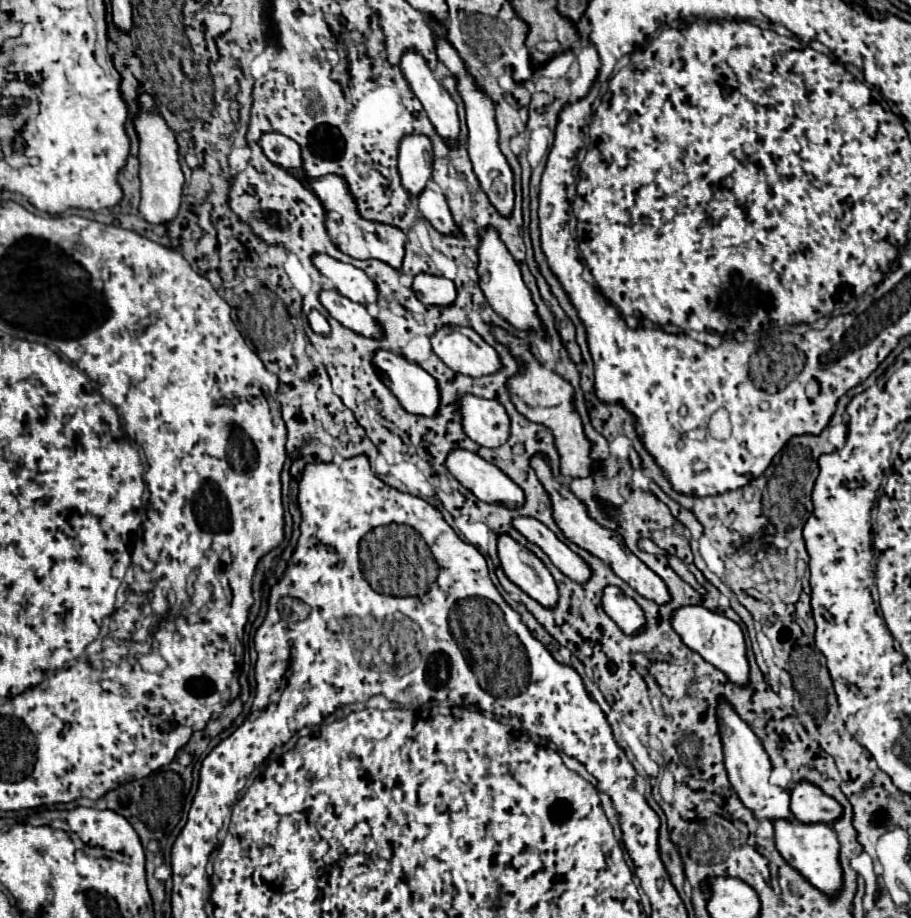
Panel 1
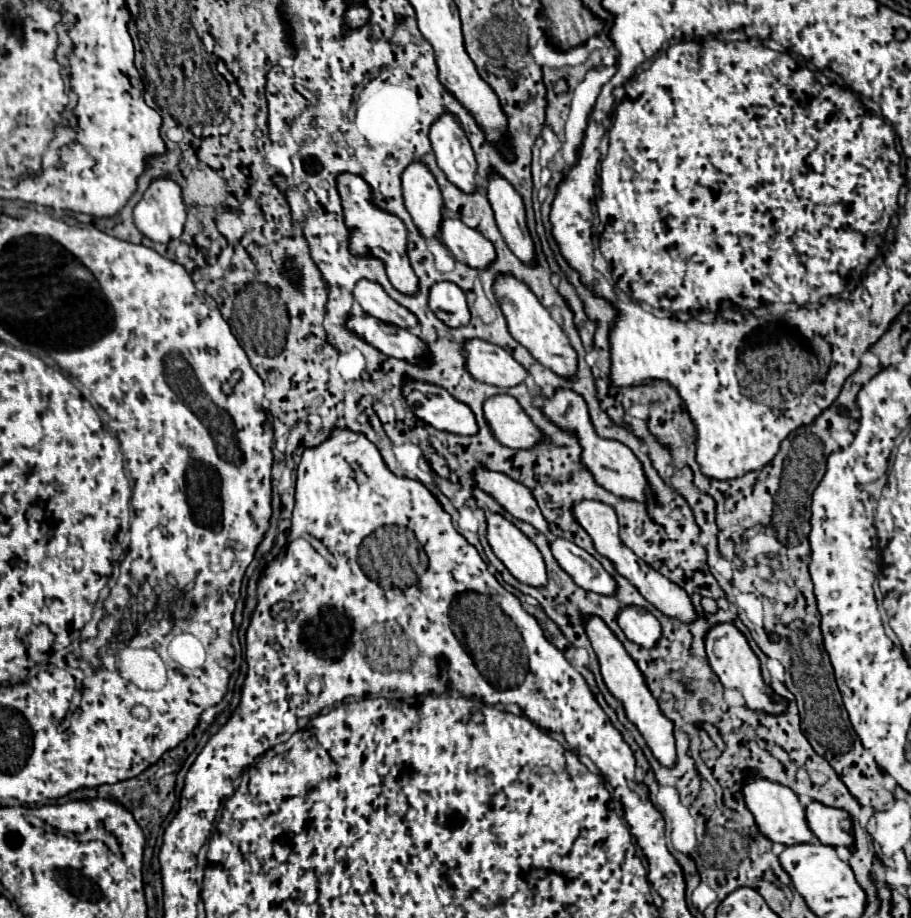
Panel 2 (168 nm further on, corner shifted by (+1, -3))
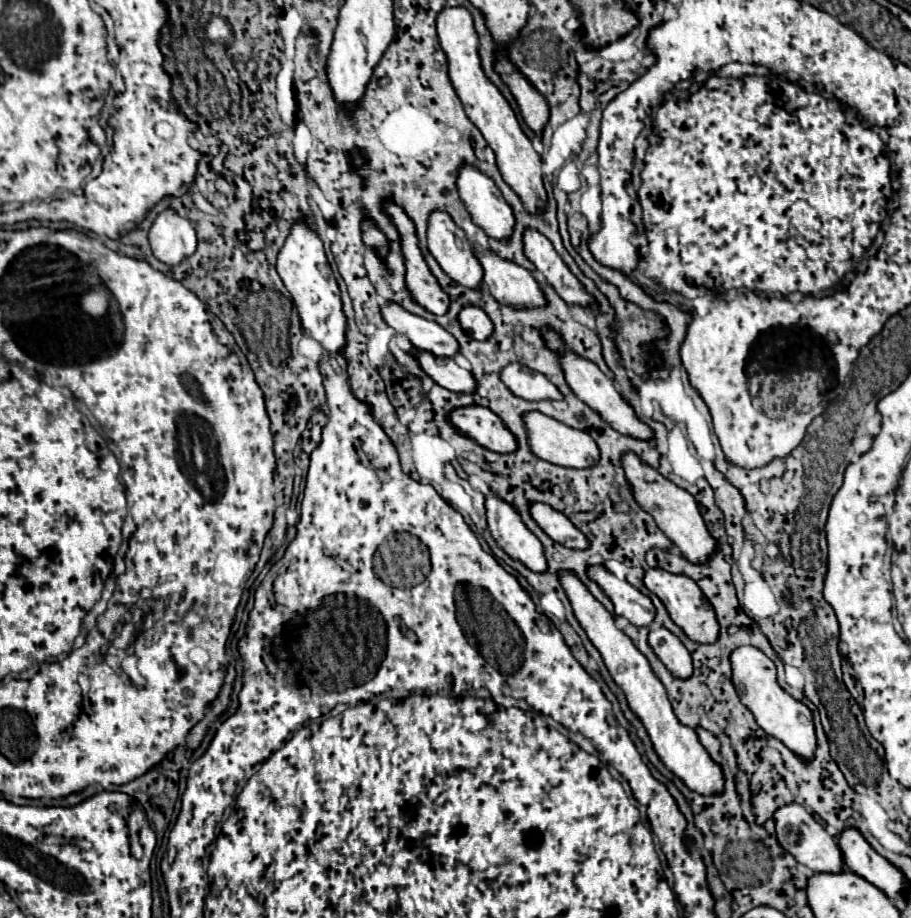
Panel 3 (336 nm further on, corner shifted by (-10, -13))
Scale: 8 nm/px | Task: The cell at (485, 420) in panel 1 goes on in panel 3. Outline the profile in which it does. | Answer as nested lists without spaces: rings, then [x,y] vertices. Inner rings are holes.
[[[527,412],[525,424],[529,430],[529,444],[531,444],[531,450],[535,456],[539,456],[551,464],[559,464],[559,466],[567,466],[567,468],[591,468],[593,464],[597,464],[599,448],[587,432],[569,428],[567,424],[561,424],[555,418],[549,418],[541,412]]]

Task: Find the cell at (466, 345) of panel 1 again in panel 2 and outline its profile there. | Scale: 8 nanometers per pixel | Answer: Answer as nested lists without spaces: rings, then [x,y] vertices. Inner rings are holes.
[[[466,340],[462,344],[462,352],[466,354],[466,370],[480,382],[510,388],[524,382],[528,376],[528,372],[504,348],[486,340]]]

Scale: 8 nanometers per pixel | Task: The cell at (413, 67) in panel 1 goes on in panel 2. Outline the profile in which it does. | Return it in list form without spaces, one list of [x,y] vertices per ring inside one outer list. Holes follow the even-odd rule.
[[[446,112],[434,120],[430,128],[430,142],[436,152],[438,166],[448,176],[448,180],[464,192],[474,192],[474,152],[454,114]]]

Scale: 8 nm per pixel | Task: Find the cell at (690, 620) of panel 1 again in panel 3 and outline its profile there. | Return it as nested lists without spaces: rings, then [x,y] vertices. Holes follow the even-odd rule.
[[[741,646],[733,650],[731,654],[731,666],[733,666],[733,684],[737,688],[737,694],[741,702],[753,712],[757,724],[769,734],[781,740],[793,754],[797,754],[803,760],[813,760],[813,752],[817,750],[817,736],[813,726],[813,714],[811,710],[789,696],[779,684],[777,684],[777,670],[773,660],[769,660],[761,650],[753,646]]]

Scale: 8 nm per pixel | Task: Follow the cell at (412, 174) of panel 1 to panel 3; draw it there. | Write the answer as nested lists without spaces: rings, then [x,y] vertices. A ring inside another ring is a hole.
[[[433,212],[429,218],[429,252],[439,262],[439,266],[449,274],[455,282],[465,288],[479,290],[483,282],[481,262],[475,256],[475,248],[467,242],[465,232],[457,228],[445,212]]]

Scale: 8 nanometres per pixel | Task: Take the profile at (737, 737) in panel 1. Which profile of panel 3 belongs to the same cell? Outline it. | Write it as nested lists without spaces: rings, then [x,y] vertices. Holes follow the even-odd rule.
[[[787,804],[775,812],[777,824],[777,840],[779,844],[795,856],[795,860],[807,866],[813,872],[843,872],[843,852],[839,850],[835,838],[831,838],[821,824],[813,820],[813,816],[799,804]]]

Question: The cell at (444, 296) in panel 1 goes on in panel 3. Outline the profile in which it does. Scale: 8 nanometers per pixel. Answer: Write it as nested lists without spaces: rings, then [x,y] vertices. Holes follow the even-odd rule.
[[[467,306],[459,314],[461,328],[475,340],[487,340],[493,334],[491,318],[477,306]]]

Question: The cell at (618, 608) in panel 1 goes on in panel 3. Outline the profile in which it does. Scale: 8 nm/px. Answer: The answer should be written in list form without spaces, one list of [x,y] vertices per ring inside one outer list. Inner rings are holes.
[[[653,628],[649,632],[649,644],[675,678],[687,680],[693,674],[693,662],[687,648],[667,628]]]

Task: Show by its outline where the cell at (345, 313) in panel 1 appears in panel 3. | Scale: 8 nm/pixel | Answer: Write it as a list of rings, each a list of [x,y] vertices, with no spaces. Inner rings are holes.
[[[421,352],[419,362],[423,370],[433,378],[433,382],[451,392],[473,394],[477,390],[477,380],[473,380],[473,374],[457,366],[451,358],[439,358],[429,352]]]

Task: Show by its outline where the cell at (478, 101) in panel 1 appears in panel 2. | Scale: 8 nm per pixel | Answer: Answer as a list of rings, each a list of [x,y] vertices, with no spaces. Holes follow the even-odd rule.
[[[488,172],[488,200],[494,210],[496,224],[508,244],[508,248],[526,264],[532,264],[534,258],[534,244],[530,238],[530,232],[526,228],[524,218],[524,204],[522,196],[514,190],[506,178],[502,178],[498,172]]]

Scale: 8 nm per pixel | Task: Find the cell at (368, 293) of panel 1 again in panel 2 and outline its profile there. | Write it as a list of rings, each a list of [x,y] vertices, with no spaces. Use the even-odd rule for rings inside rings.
[[[360,280],[354,288],[354,300],[362,306],[362,310],[382,322],[396,324],[400,328],[412,328],[418,324],[416,316],[410,314],[404,306],[396,304],[378,282]]]

